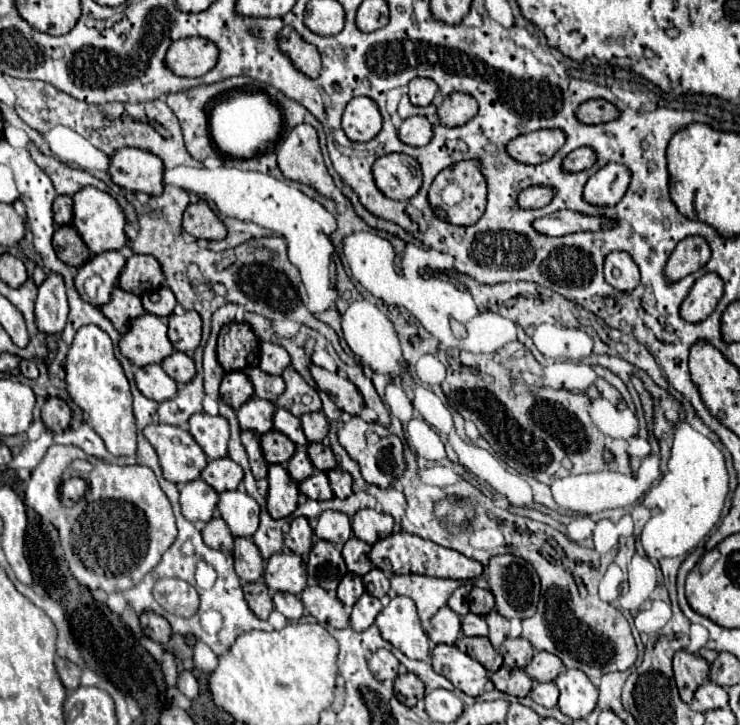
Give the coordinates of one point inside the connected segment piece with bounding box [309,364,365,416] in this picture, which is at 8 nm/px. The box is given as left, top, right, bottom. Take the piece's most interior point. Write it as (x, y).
(347, 396)

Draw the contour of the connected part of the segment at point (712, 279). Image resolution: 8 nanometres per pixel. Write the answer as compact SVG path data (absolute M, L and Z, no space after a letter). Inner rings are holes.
M715 272L703 274L693 284L687 298L683 300L683 306L681 306L683 320L687 320L687 322L705 320L707 314L711 314L711 310L715 310L721 296L723 296L723 280L721 280L721 276L715 274Z

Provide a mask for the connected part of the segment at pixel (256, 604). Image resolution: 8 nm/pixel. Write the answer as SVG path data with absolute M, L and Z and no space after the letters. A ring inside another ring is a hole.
M257 580L257 582L251 582L251 584L243 584L243 592L245 592L245 598L247 598L247 604L251 606L251 610L267 620L269 614L273 612L273 600L269 596L269 588L263 580Z

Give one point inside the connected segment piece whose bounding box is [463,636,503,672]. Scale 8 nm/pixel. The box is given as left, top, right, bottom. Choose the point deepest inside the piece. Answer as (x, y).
(479, 648)

